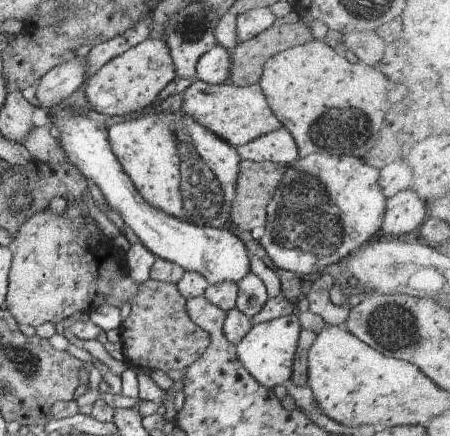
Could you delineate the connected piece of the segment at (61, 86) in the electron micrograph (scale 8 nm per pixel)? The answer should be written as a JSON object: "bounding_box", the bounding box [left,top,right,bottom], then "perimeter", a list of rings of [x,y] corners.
{"bounding_box":[35,56,86,110],"perimeter":[[[76,56],[64,64],[54,66],[40,80],[36,90],[35,108],[49,110],[69,98],[86,76],[86,57]]]}

